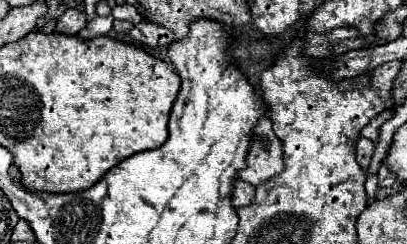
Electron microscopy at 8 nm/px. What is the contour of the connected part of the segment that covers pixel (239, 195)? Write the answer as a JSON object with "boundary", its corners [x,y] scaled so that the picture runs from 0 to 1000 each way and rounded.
{"boundary":[[[582,738],[582,746],[577,746],[577,787],[572,787],[572,844],[577,844],[577,852],[602,844],[607,828],[622,820],[622,795],[627,795],[627,770],[622,770],[622,762],[602,754],[597,738]]]}

